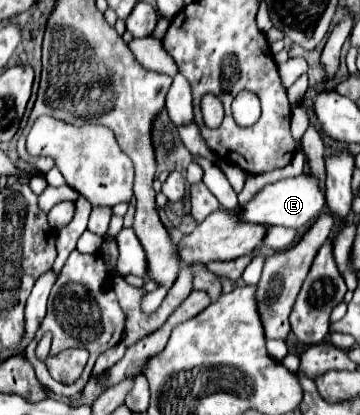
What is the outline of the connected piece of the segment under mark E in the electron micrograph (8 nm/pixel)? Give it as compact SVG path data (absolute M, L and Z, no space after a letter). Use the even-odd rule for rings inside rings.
M309 174L297 178L283 178L279 182L267 184L261 188L247 204L239 206L239 220L245 224L263 224L263 226L285 226L285 228L303 228L313 222L323 212L323 192L319 182Z

